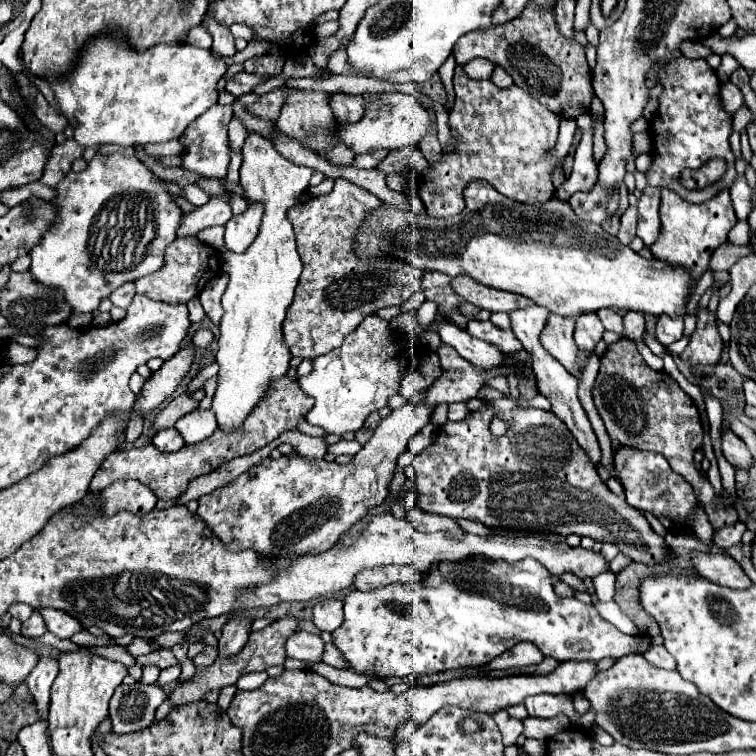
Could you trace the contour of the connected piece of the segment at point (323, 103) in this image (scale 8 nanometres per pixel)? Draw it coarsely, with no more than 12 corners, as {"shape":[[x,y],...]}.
{"shape":[[285,88],[281,132],[303,140],[331,128],[327,94]]}

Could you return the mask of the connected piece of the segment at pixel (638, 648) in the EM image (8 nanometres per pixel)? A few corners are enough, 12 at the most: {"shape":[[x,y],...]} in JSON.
{"shape":[[533,558],[439,562],[351,590],[355,674],[643,654]]}

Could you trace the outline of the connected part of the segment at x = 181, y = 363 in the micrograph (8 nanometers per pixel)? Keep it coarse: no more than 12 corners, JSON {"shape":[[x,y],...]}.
{"shape":[[179,350],[153,372],[133,410],[157,408],[189,372],[195,350]]}

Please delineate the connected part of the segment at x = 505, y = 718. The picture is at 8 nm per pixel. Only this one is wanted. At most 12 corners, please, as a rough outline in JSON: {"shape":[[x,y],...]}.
{"shape":[[495,712],[503,744],[511,746],[523,734],[523,722],[507,712]]}

